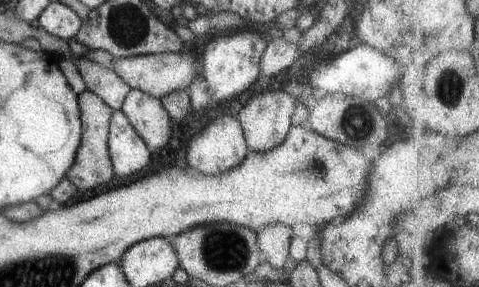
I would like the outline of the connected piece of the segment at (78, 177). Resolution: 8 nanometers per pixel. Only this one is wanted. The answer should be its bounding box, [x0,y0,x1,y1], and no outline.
[66,90,113,191]

